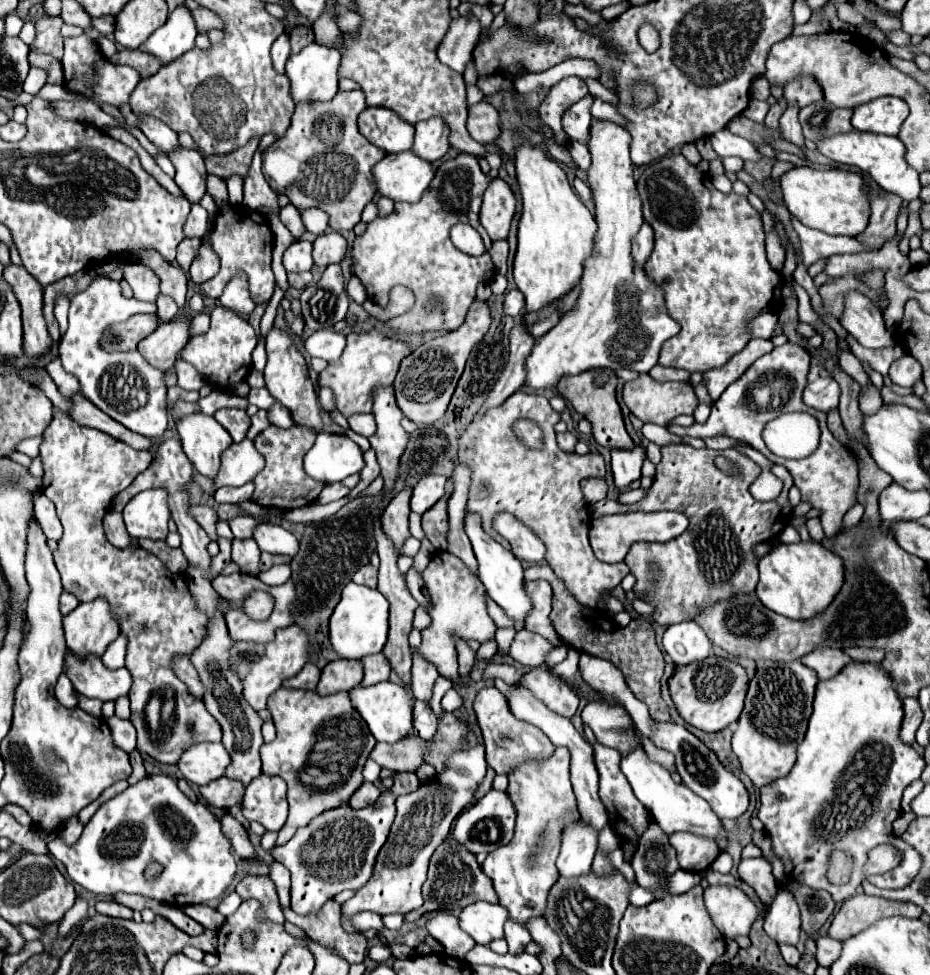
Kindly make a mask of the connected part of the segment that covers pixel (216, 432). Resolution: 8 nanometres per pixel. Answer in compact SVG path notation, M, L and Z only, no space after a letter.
M195 412L177 420L177 432L183 444L183 452L195 470L215 478L219 470L219 454L233 444L225 428L219 426L213 416Z

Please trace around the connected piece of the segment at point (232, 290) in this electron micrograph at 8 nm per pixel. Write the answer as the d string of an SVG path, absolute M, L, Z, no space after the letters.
M237 276L235 280L231 280L231 284L227 284L227 288L225 288L223 296L219 298L219 302L225 308L229 308L229 310L233 310L233 312L237 312L241 316L249 316L253 312L253 308L255 308L255 302L249 296L245 276Z

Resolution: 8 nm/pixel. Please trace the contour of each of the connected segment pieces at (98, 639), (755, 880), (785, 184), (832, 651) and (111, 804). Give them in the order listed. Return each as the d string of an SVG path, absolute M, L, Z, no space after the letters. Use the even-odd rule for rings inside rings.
M95 598L91 602L81 602L71 614L67 614L63 618L63 630L67 646L71 652L75 652L75 656L101 656L105 648L119 636L119 618L111 612L111 604L105 598Z
M765 858L741 860L737 872L739 872L739 878L755 890L755 894L759 896L759 900L763 904L771 904L771 900L777 894L777 880L771 874L769 860L765 860Z
M809 166L791 168L781 176L781 192L787 210L805 226L825 234L857 236L869 224L871 204L863 188L863 178L847 170L815 170Z
M817 648L815 652L803 656L801 662L805 666L813 668L817 672L819 680L829 680L829 678L837 676L853 660L843 650L837 650L837 648Z
M153 774L149 778L143 778L135 786L129 786L125 792L105 802L85 824L81 838L73 846L69 846L61 836L57 836L49 842L49 852L65 864L67 874L73 882L93 894L111 896L113 892L129 892L177 908L185 908L189 904L203 904L219 898L233 884L237 872L237 864L231 854L231 842L223 834L219 818L205 804L191 802L177 788L177 782L165 774ZM151 860L159 862L163 866L163 872L159 880L145 882L143 870Z

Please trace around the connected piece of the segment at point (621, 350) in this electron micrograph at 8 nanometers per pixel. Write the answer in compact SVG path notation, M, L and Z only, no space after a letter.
M597 120L591 124L591 140L589 140L589 152L591 152L591 168L587 172L589 186L593 190L595 200L595 220L597 220L597 242L595 242L595 256L587 260L585 274L581 280L581 294L575 302L575 308L567 312L555 328L551 328L545 336L541 336L535 342L535 348L525 360L527 380L525 386L533 390L545 390L545 388L557 388L563 376L577 376L581 372L593 370L593 368L611 368L619 370L621 360L623 368L635 370L635 372L649 372L659 358L659 348L665 340L675 336L681 328L679 324L669 318L663 302L663 294L651 280L647 280L647 274L641 268L635 268L635 262L631 260L631 240L639 232L643 224L641 216L641 198L635 188L633 180L633 168L627 152L629 144L627 130L623 130L619 124Z

